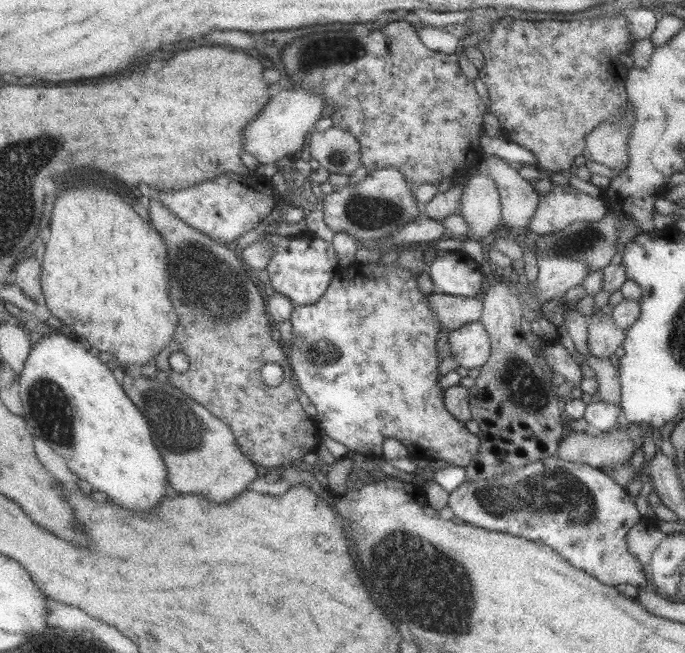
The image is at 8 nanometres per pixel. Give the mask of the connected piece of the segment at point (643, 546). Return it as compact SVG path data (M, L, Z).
M641 516L626 534L626 548L640 562L643 572L649 576L651 554L669 534L663 534L656 526L656 520Z

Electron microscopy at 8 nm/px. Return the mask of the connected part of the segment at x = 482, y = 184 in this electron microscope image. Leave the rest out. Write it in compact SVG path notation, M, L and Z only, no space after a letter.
M479 174L469 177L463 192L461 192L461 200L459 200L459 215L469 225L469 230L466 233L467 237L471 238L472 234L483 237L489 232L493 232L502 222L500 210L499 195L493 180Z

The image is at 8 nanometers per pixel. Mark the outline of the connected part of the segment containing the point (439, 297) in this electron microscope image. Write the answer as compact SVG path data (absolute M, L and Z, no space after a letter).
M434 291L427 298L441 330L456 330L466 323L478 322L481 316L483 304L474 297L464 298Z

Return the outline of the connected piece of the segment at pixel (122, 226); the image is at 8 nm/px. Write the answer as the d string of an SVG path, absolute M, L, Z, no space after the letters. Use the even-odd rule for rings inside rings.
M95 184L67 188L57 194L51 210L49 240L40 266L40 288L46 307L67 327L71 327L78 342L91 346L94 352L111 354L121 370L128 366L151 364L155 355L171 341L175 330L173 306L165 288L165 243L150 221L133 212L133 208L113 190Z

